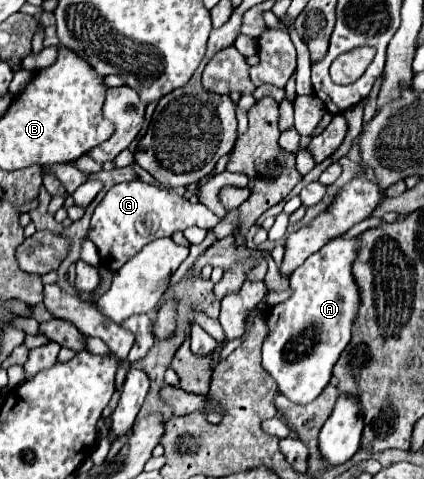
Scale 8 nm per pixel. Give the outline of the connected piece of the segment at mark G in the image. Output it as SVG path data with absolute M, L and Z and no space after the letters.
M131 180L131 182L119 182L115 184L113 188L109 188L109 192L103 196L103 200L97 204L95 212L93 212L93 218L91 218L91 226L89 226L89 238L95 242L97 250L99 250L99 256L101 260L107 260L107 268L109 270L119 270L129 258L133 258L143 246L147 246L149 242L157 240L157 238L163 238L163 236L171 236L173 232L177 230L185 230L189 226L199 226L199 228L213 228L215 224L219 222L219 216L215 216L205 204L197 202L193 204L191 200L183 198L183 196L177 196L169 190L161 190L153 184L145 184L141 180Z

